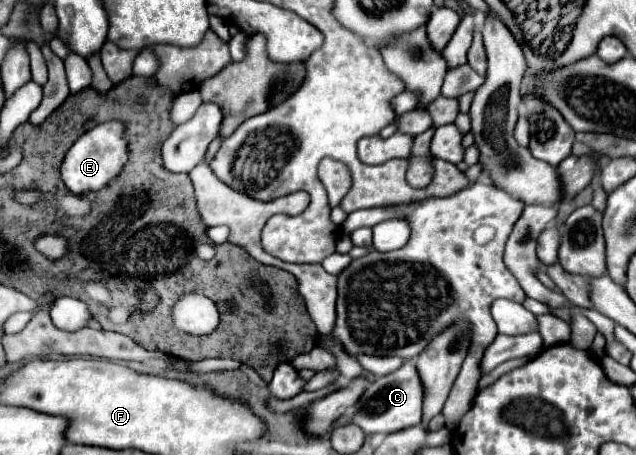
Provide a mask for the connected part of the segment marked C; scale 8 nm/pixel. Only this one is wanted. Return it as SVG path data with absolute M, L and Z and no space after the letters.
M408 361L398 371L378 377L372 385L368 385L358 403L350 407L350 411L346 413L346 425L350 423L358 425L368 435L402 431L420 425L420 421L422 421L422 383L418 383L418 373L414 371L414 365Z

